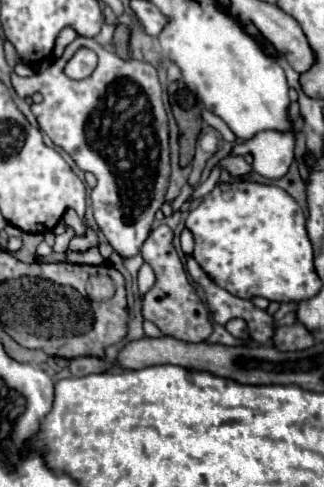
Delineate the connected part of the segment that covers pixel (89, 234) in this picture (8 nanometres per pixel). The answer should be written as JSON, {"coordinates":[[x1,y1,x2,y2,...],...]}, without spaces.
{"coordinates":[[86,227,86,233,83,236,75,235,69,242,68,248,73,251,84,253,92,247,98,247,100,241,98,241,98,235,96,231,93,231,90,227]]}

